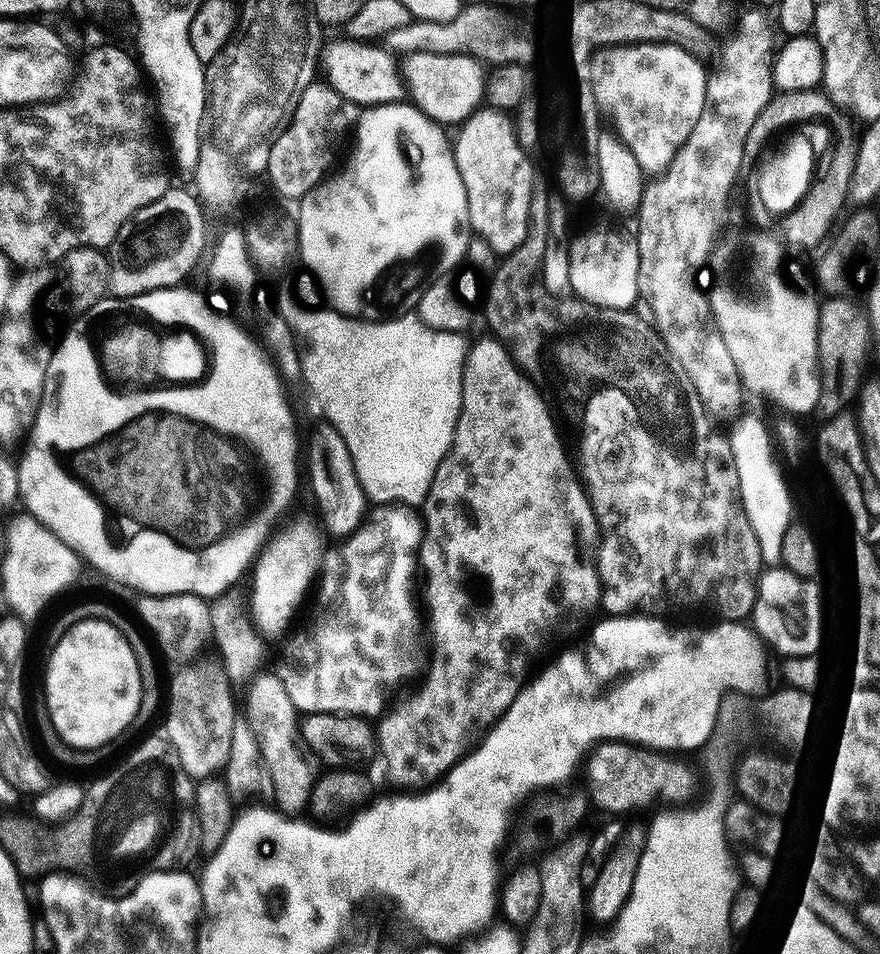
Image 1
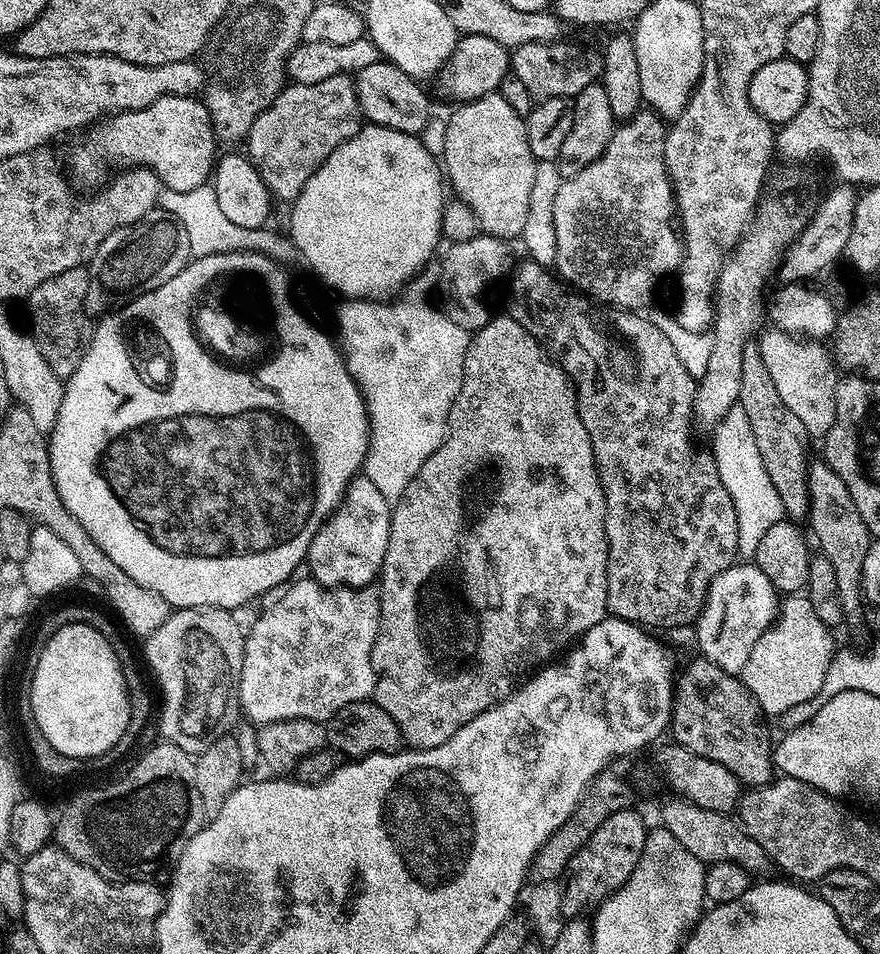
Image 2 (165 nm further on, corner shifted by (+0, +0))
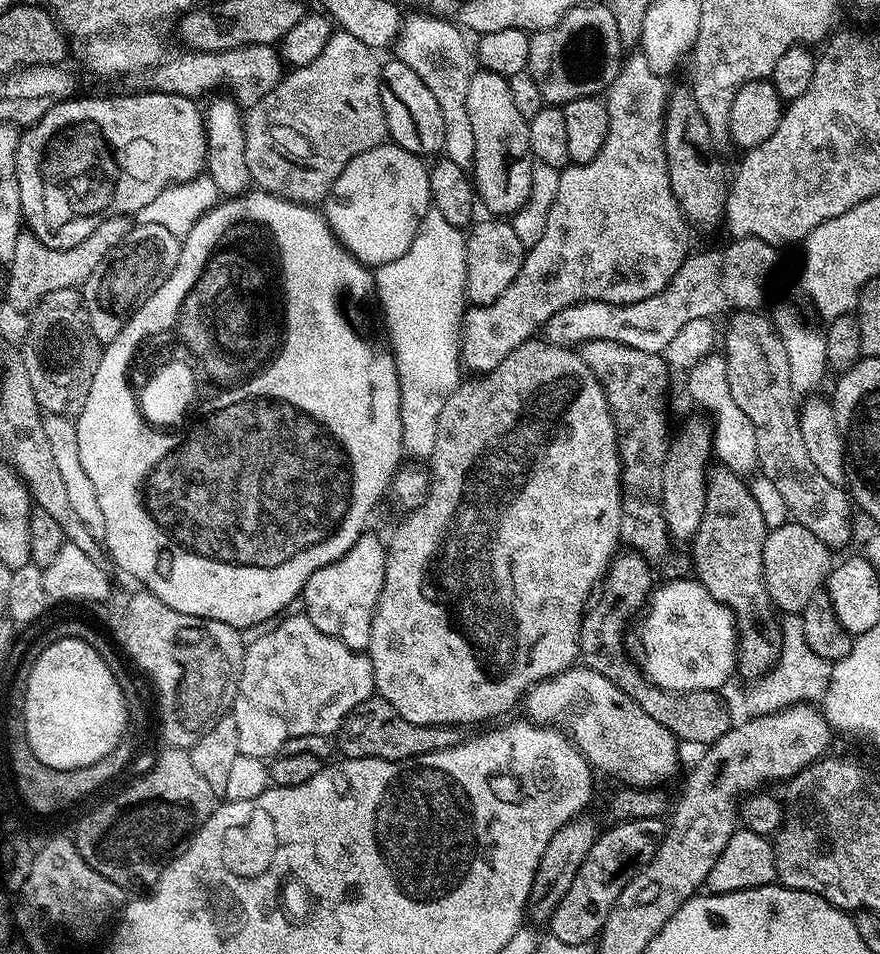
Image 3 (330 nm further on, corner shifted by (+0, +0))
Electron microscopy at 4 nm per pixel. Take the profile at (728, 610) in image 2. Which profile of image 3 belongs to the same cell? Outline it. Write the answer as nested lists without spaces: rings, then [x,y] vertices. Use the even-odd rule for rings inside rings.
[[[695,578],[672,580],[651,593],[640,624],[640,660],[638,667],[645,678],[667,692],[714,692],[737,671],[736,619],[722,602],[718,602]]]

